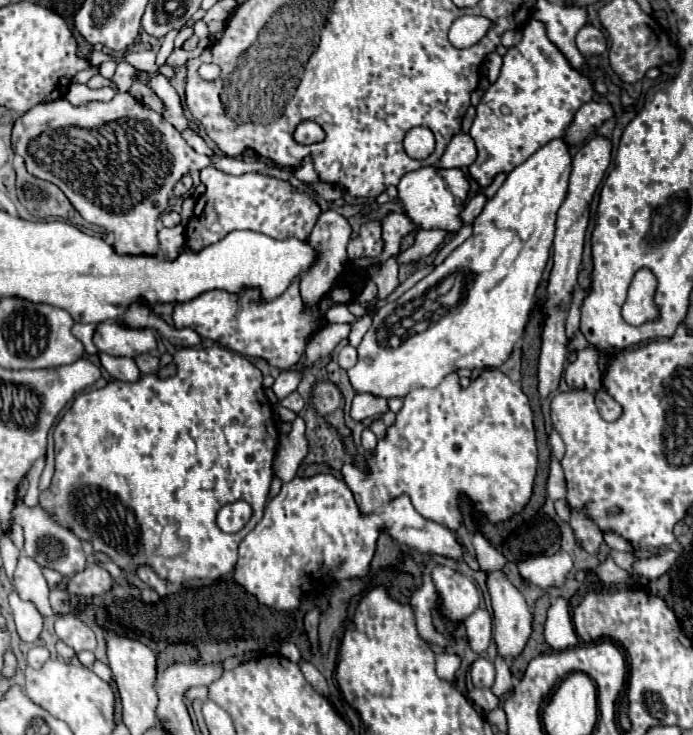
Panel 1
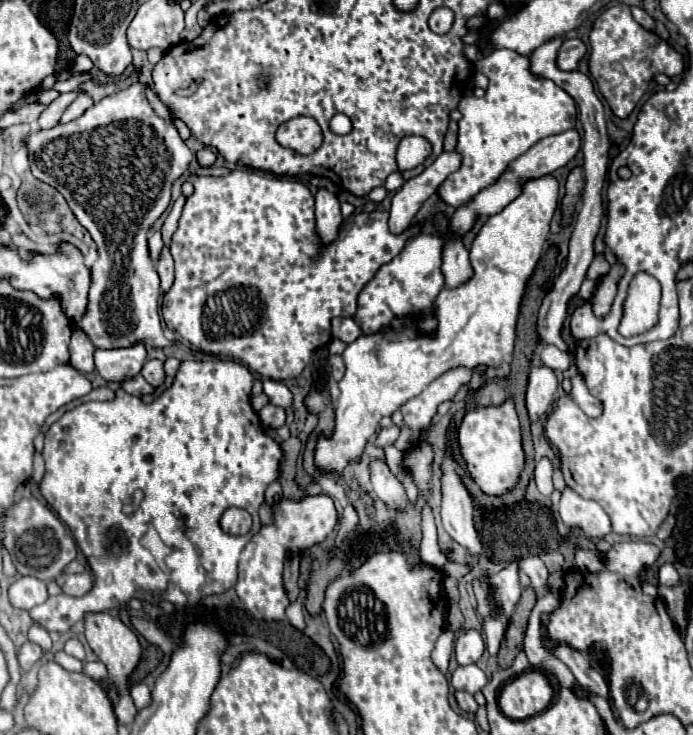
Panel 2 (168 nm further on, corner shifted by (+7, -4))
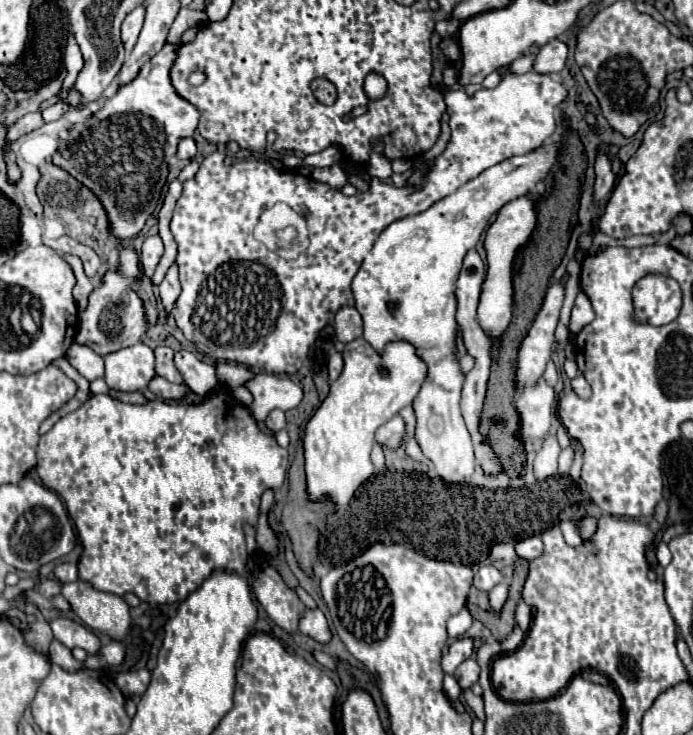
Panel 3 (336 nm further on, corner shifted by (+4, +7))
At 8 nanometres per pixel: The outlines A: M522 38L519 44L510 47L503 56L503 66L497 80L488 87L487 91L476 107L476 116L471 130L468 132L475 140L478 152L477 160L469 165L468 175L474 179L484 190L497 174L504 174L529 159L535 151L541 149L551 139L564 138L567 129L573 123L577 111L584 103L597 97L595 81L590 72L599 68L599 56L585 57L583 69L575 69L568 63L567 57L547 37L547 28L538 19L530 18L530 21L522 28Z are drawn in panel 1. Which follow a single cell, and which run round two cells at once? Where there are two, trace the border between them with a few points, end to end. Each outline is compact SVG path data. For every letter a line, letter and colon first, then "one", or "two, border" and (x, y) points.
A: one

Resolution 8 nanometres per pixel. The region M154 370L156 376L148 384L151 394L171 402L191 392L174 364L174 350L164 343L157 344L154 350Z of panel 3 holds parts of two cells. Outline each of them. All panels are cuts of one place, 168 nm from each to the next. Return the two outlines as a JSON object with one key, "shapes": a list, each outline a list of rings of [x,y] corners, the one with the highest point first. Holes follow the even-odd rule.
{"shapes":[[[[159,343],[154,350],[154,370],[156,375],[162,376],[175,384],[184,383],[182,374],[174,364],[174,350],[164,343]]],[[[159,375],[152,377],[148,384],[148,390],[151,394],[170,402],[182,400],[185,395],[191,392],[185,383],[175,384]]]]}

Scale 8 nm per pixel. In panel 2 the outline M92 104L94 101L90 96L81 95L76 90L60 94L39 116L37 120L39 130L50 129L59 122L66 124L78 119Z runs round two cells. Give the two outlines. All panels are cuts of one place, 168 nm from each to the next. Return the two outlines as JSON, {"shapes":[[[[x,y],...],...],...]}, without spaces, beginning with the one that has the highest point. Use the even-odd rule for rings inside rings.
{"shapes":[[[[70,91],[70,93],[60,94],[59,97],[52,101],[50,105],[46,106],[46,109],[42,111],[39,119],[37,120],[39,130],[50,129],[55,127],[57,123],[60,122],[60,117],[62,117],[66,107],[78,97],[79,92]]],[[[79,94],[78,97],[66,107],[62,117],[60,117],[60,123],[66,124],[74,119],[78,119],[92,104],[94,104],[94,101],[92,101],[90,96]]]]}

